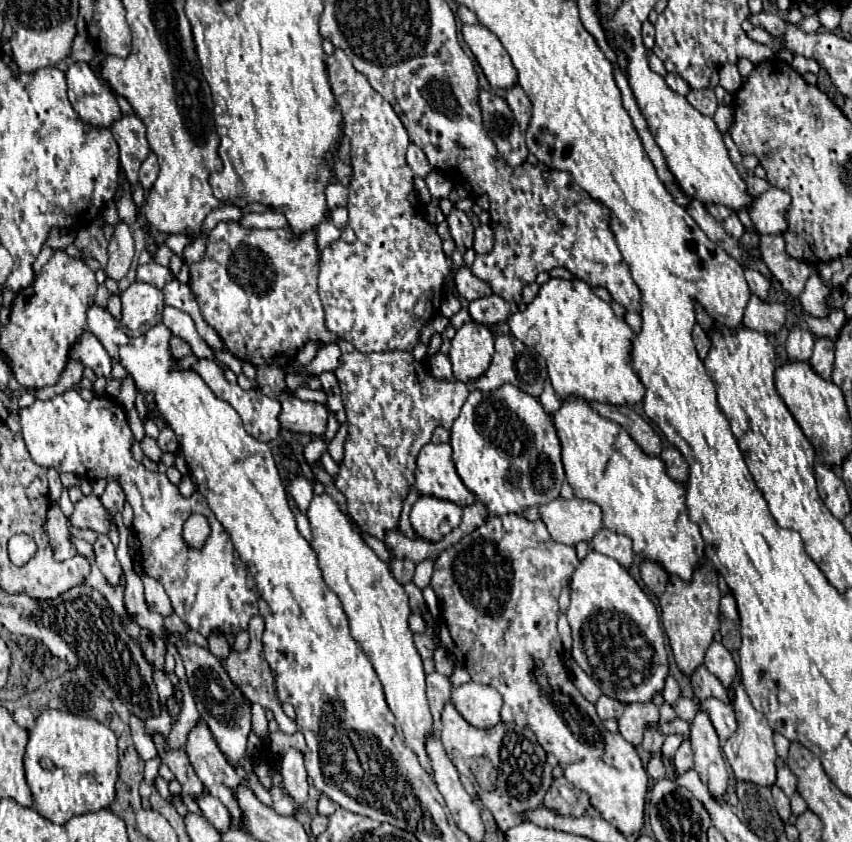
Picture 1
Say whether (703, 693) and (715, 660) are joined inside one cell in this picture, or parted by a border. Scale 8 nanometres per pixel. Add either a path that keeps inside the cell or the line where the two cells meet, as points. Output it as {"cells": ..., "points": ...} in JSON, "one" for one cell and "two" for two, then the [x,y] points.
{"cells":"two","points":[[704,666],[727,688]]}

